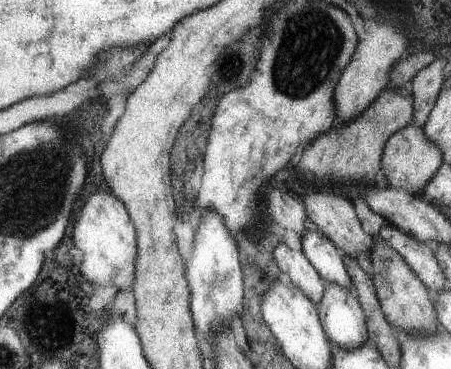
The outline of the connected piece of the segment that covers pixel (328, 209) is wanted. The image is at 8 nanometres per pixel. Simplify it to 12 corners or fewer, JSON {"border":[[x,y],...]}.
{"border":[[318,189],[299,196],[307,218],[341,253],[369,258],[374,237],[354,205]]}

